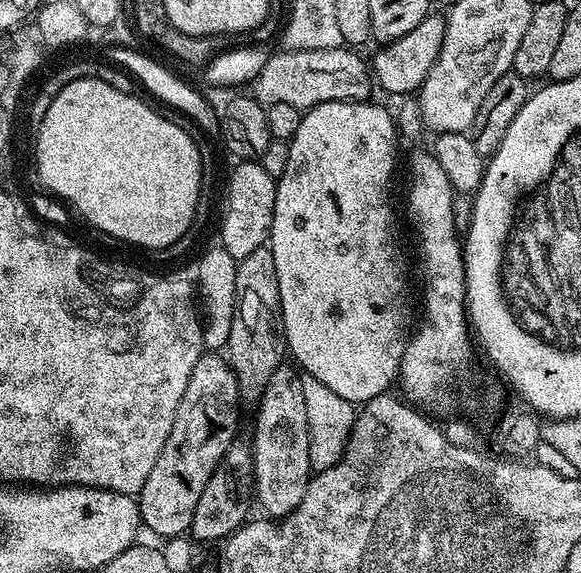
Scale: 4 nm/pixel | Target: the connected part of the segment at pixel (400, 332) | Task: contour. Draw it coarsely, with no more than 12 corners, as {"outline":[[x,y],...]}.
{"outline":[[305,111],[268,245],[289,357],[365,404],[412,333],[394,118]]}

